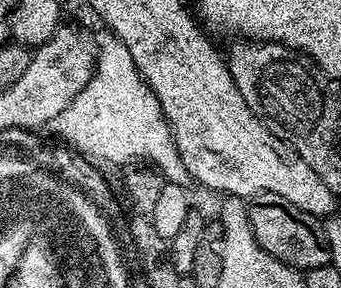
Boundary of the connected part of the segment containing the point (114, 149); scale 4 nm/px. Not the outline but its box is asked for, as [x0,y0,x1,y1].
[57,31,188,182]

